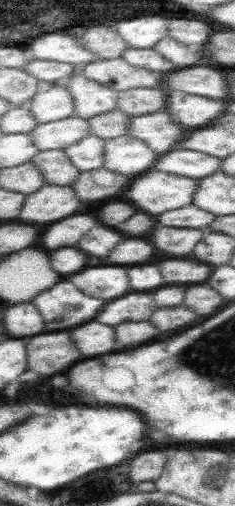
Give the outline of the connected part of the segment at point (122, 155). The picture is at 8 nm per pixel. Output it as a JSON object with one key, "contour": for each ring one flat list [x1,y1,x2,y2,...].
{"contour":[[128,135,106,140,102,155,102,168,131,178,153,169,159,158,144,142]]}

